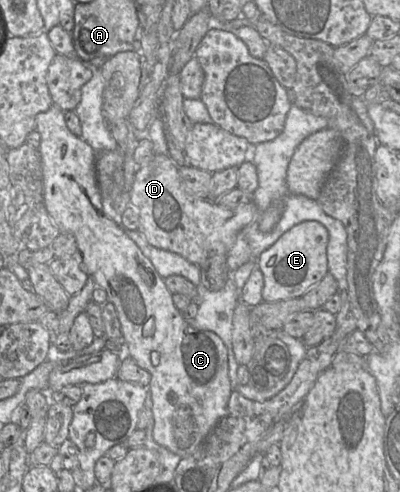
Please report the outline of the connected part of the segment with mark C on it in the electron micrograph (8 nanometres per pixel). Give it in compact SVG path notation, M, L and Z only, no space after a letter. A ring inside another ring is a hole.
M53 104L47 111L37 114L35 121L36 131L41 136L38 152L46 210L61 233L70 233L75 237L77 251L72 257L79 261L83 271L93 278L96 286L106 291L108 301L117 311L122 336L128 346L128 356L151 374L148 388L152 396L154 440L180 457L186 457L197 449L226 413L233 391L228 375L227 348L214 332L199 330L187 322L174 305L172 293L150 259L104 214L95 169L96 153L81 136L74 135L68 129L65 112Z

